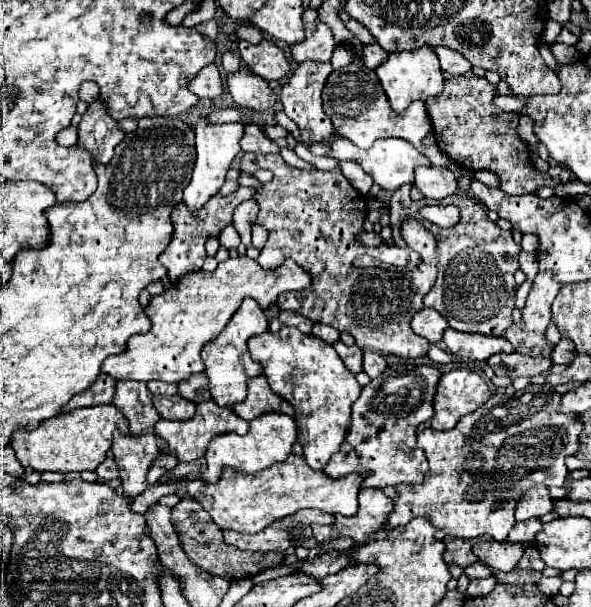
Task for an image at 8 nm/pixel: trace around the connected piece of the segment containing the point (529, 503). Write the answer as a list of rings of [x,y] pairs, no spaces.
[[[542,485],[528,489],[520,501],[524,505],[518,505],[516,521],[518,521],[518,517],[534,517],[534,513],[550,513],[552,511],[552,499],[548,495],[548,489]]]

